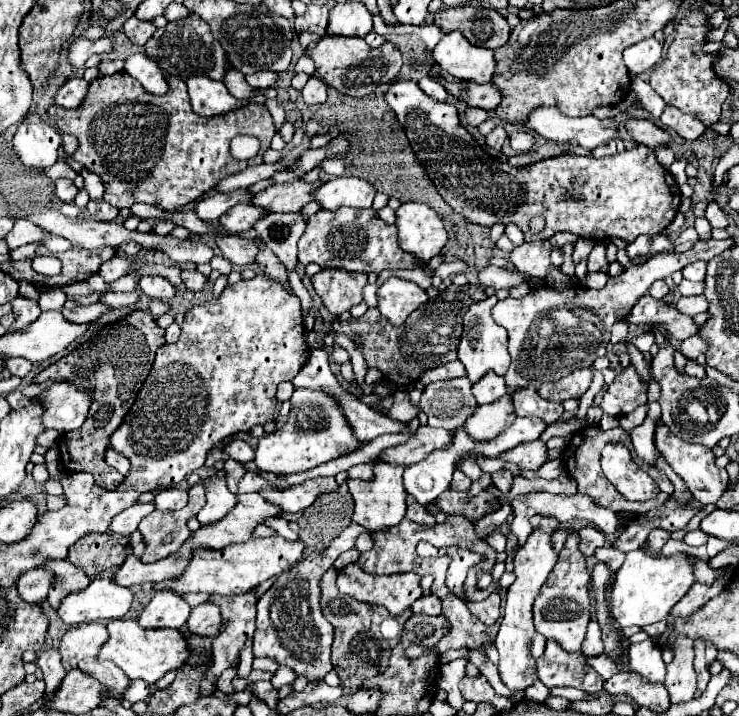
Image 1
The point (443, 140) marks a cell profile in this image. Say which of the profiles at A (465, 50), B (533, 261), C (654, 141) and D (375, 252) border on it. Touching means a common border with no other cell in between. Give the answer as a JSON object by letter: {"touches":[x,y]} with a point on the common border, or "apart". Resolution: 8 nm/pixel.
{"A":"apart","B":{"touches":[536,240]},"C":{"touches":[646,146]},"D":"apart"}

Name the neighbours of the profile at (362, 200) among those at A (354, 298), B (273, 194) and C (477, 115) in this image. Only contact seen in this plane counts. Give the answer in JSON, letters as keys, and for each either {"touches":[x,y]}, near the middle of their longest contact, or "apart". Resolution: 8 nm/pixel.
{"A":"apart","B":{"touches":[315,190]},"C":"apart"}

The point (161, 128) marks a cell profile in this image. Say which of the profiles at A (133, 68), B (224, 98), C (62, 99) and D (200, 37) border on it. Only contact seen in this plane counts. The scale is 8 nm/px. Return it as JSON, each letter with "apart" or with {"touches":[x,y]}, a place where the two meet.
{"A":{"touches":[144,89]},"B":{"touches":[201,114]},"C":{"touches":[75,106]},"D":{"touches":[177,77]}}

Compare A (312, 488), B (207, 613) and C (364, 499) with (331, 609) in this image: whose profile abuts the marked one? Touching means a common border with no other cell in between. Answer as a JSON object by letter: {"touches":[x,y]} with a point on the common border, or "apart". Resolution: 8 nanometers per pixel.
{"A":"apart","B":"apart","C":"apart"}

